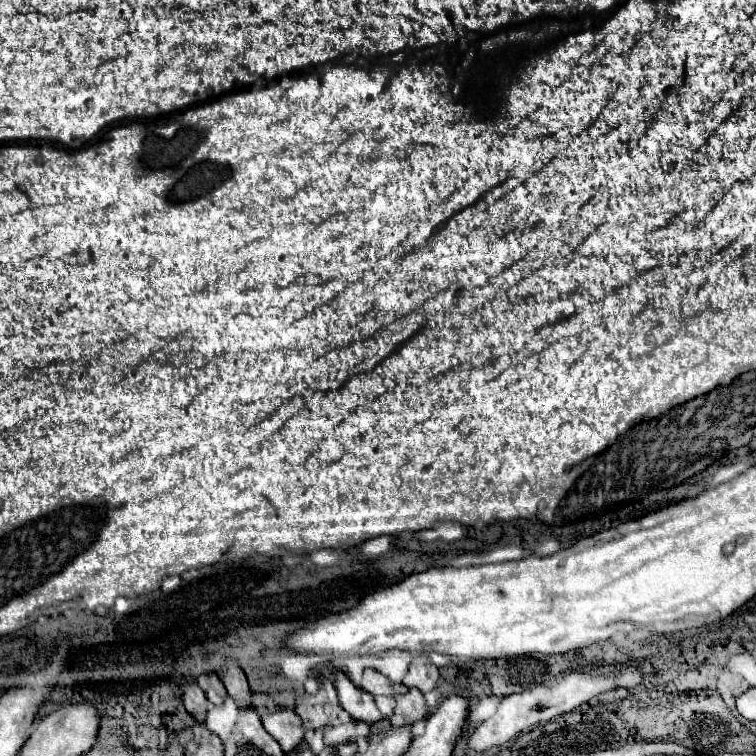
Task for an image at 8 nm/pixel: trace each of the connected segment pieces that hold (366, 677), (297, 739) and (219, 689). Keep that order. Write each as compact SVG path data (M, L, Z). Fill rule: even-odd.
M365 668L363 672L363 680L361 680L361 688L365 692L375 694L383 694L383 696L395 696L395 694L405 694L407 686L389 680L387 676L383 676L381 672L377 672L375 668Z
M275 708L263 714L263 728L279 742L283 752L291 752L303 742L303 724L291 708Z
M207 672L205 674L207 676L207 684L209 684L209 688L207 688L207 698L213 702L213 704L223 704L223 698L225 698L225 694L227 694L227 690L223 688L223 684L221 684L221 680L219 680L219 676L215 674L215 672Z

